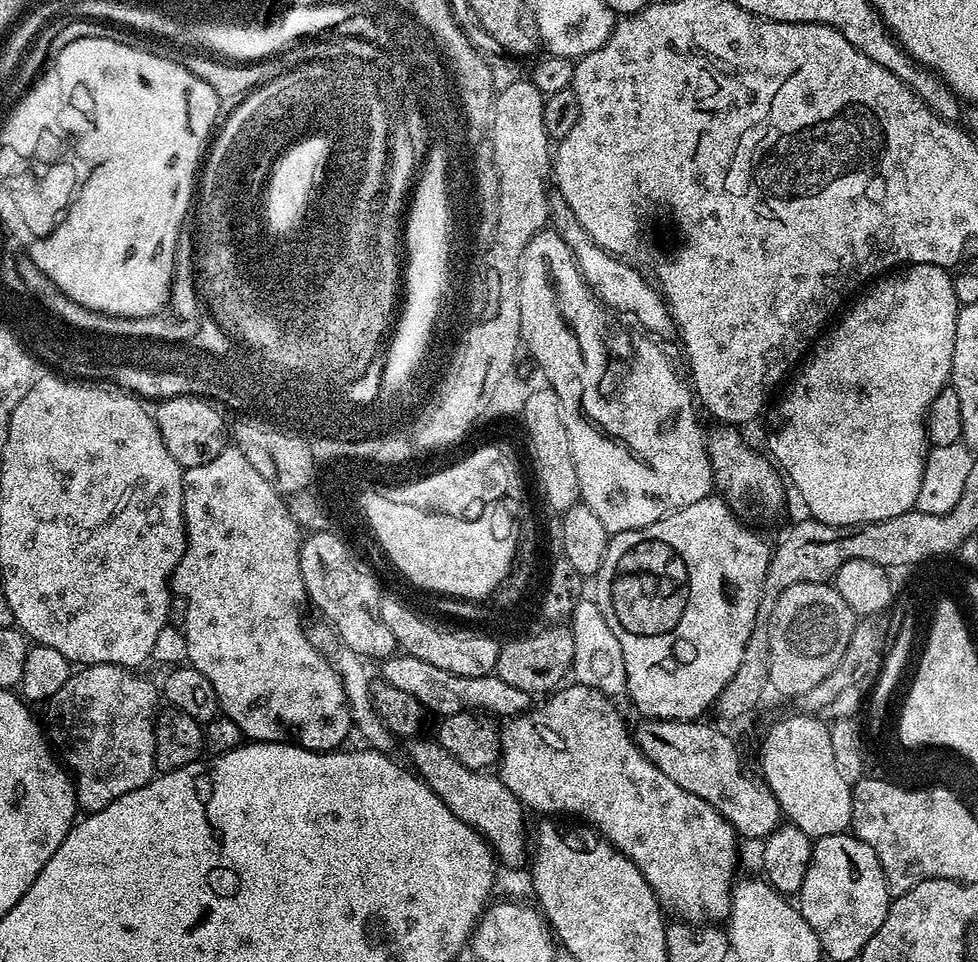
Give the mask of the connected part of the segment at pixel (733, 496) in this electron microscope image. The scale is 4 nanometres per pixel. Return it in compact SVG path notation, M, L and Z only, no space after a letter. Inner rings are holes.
M732 426L717 427L717 432L707 437L708 457L712 463L712 482L715 491L723 499L727 500L729 508L744 522L756 522L752 520L772 520L784 508L784 488L786 480L779 467L763 451L755 452L742 437L737 429Z

